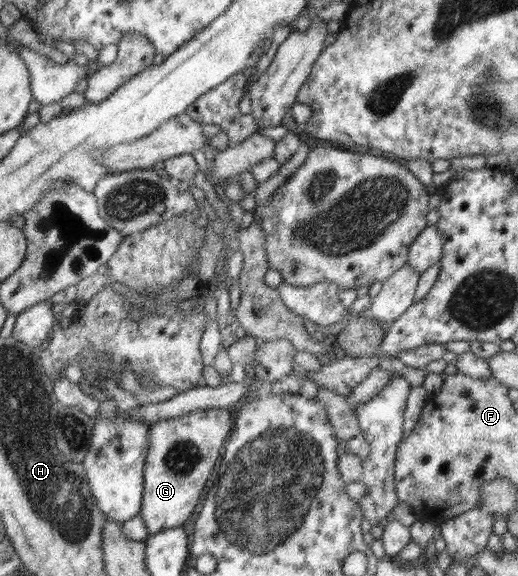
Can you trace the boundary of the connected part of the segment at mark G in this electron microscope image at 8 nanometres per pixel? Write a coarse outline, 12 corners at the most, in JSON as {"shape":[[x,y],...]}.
{"shape":[[234,410],[151,425],[139,515],[180,528],[233,428]]}

